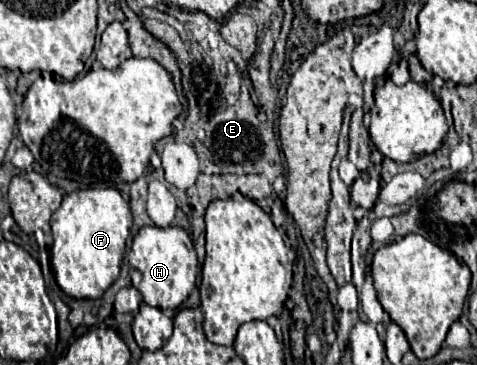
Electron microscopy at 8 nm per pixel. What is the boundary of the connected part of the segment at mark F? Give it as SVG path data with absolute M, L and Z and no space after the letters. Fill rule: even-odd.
M88 188L64 196L62 206L50 218L53 236L51 269L64 294L72 298L98 298L106 292L120 274L130 224L130 206L114 188Z

